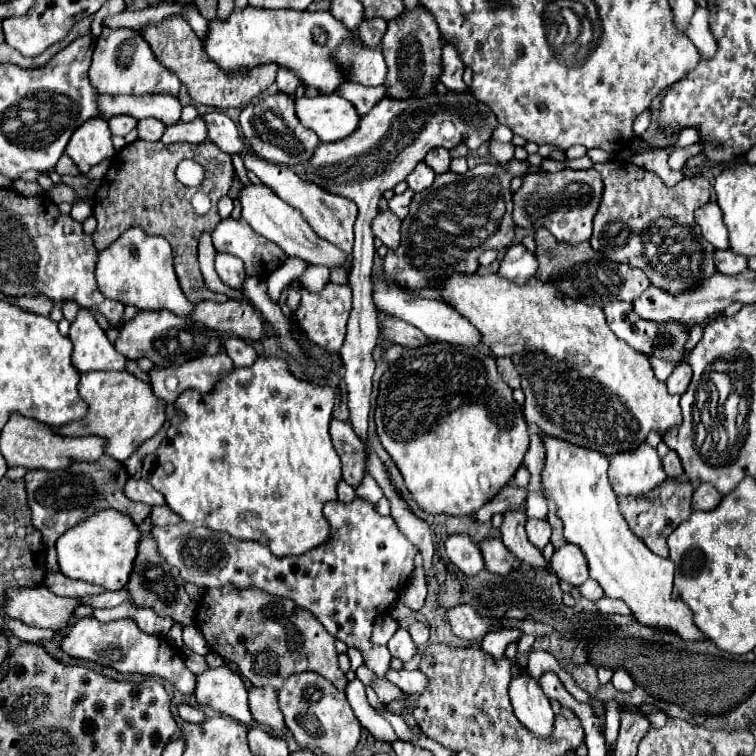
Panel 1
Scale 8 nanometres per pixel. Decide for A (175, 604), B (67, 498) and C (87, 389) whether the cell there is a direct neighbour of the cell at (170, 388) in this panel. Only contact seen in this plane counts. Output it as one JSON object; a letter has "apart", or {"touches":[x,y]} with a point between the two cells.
{"A":"apart","B":"apart","C":{"touches":[155,395]}}

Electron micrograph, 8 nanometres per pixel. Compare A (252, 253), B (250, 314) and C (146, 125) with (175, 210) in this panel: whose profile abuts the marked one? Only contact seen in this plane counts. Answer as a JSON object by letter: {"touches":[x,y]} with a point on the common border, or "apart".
{"A":{"touches":[216,225]},"B":{"touches":[212,301]},"C":{"touches":[148,140]}}

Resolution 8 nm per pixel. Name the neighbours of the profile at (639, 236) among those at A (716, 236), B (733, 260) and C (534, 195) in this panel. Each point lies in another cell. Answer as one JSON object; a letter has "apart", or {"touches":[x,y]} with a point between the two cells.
{"A":{"touches":[700,228]},"B":{"touches":[713,260]},"C":{"touches":[600,200]}}

